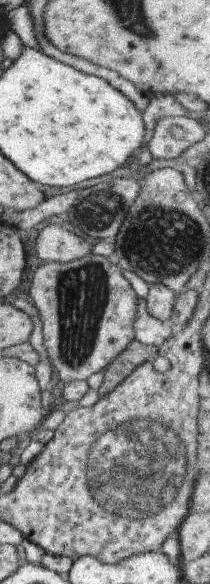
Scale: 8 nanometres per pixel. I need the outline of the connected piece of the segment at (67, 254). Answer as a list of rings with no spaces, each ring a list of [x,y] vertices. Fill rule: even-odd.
[[[56,224],[47,225],[35,239],[36,256],[41,263],[64,264],[91,253],[91,247],[81,235]]]

